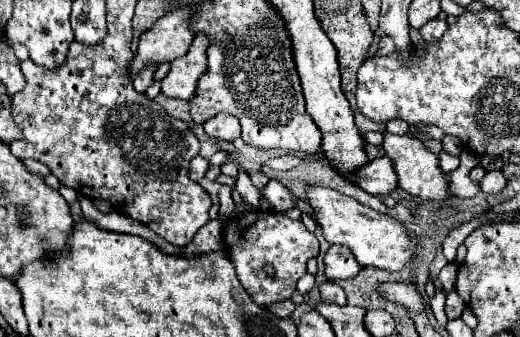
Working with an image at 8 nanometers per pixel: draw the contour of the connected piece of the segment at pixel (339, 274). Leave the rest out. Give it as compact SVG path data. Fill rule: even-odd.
M331 245L325 255L325 275L327 281L351 279L361 271L361 265L345 245Z

